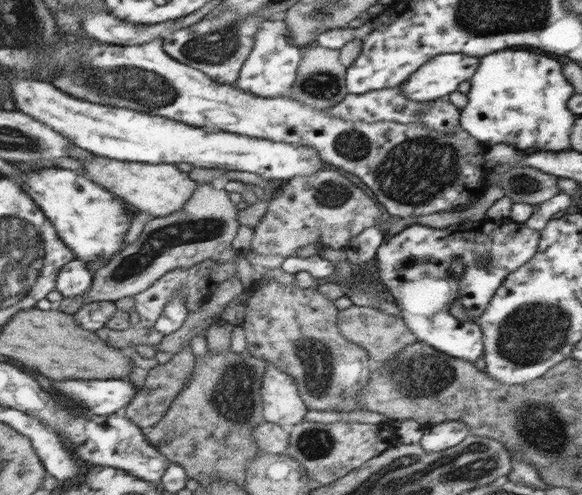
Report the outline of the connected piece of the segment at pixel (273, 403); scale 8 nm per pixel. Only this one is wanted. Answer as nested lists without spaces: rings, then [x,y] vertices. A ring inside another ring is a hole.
[[[267,361],[269,368],[265,374],[263,397],[267,422],[291,428],[303,421],[307,404],[303,403],[297,380],[279,368],[279,364]]]

